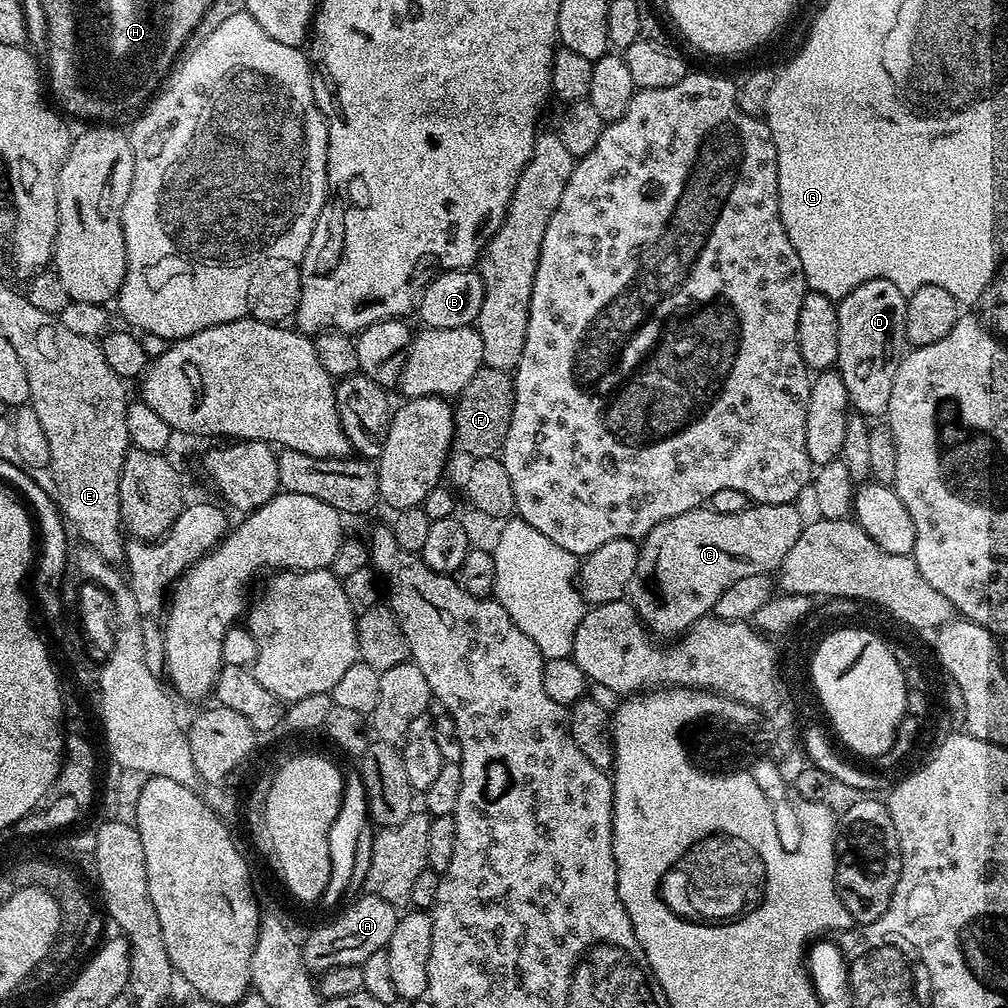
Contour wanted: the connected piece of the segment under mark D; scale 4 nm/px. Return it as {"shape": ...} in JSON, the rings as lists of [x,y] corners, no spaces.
{"shape":[[[885,280],[862,282],[858,286],[854,286],[854,290],[850,290],[850,294],[843,296],[837,303],[838,358],[835,367],[839,371],[842,382],[846,382],[849,405],[865,418],[883,417],[887,413],[892,379],[897,366],[900,365],[902,349],[906,344],[904,323],[906,322],[907,305],[906,293],[898,290],[898,286],[894,286],[894,282],[886,282]]]}

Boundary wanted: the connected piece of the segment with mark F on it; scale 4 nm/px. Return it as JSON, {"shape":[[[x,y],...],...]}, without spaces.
{"shape":[[[487,366],[480,368],[454,400],[452,421],[456,430],[455,447],[468,458],[495,457],[504,447],[515,405],[516,386],[513,377],[502,370]]]}

